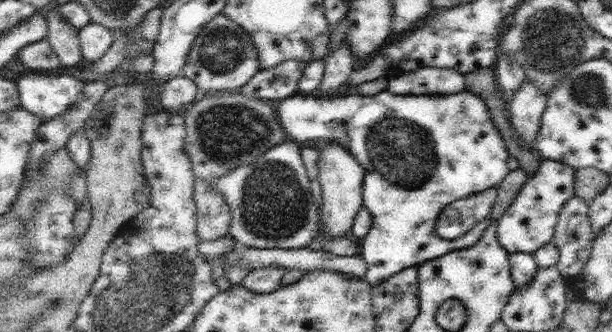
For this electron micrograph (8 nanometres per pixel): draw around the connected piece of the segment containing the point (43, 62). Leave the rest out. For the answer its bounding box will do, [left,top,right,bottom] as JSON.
[17,37,60,72]

